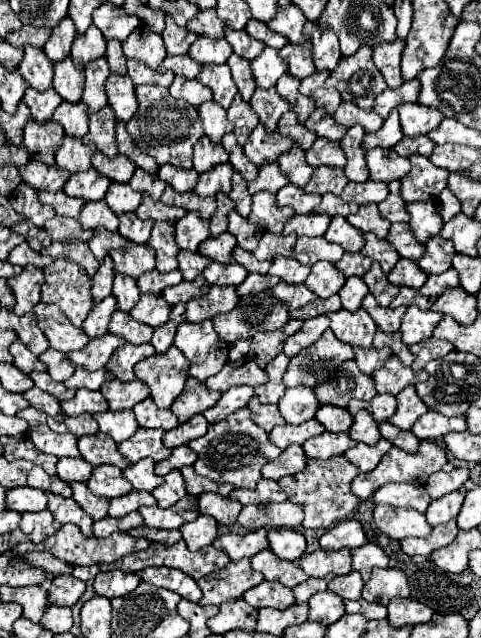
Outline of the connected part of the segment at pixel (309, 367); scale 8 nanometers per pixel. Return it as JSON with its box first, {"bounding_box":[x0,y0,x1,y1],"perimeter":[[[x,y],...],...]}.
{"bounding_box":[283,328,353,388],"perimeter":[[[331,328],[323,332],[323,336],[313,342],[313,346],[301,350],[301,354],[293,356],[283,382],[285,386],[309,386],[315,388],[345,360],[353,358],[353,348],[347,342],[341,342]]]}

